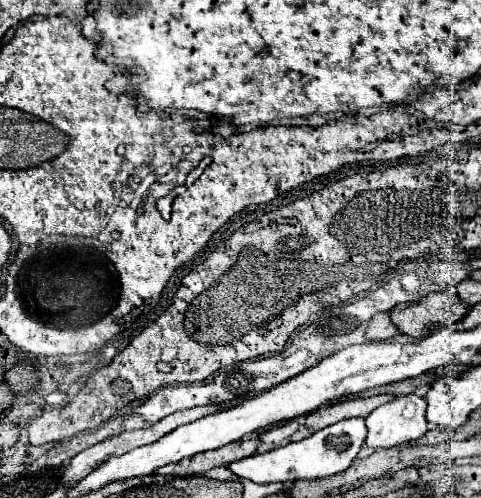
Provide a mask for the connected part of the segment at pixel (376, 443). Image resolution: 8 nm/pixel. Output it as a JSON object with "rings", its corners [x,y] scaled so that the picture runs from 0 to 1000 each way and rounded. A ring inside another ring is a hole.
{"rings":[[[863,789],[821,797],[813,809],[784,817],[759,837],[767,861],[759,894],[775,902],[805,902],[879,878],[892,865],[884,817],[884,801]]]}

